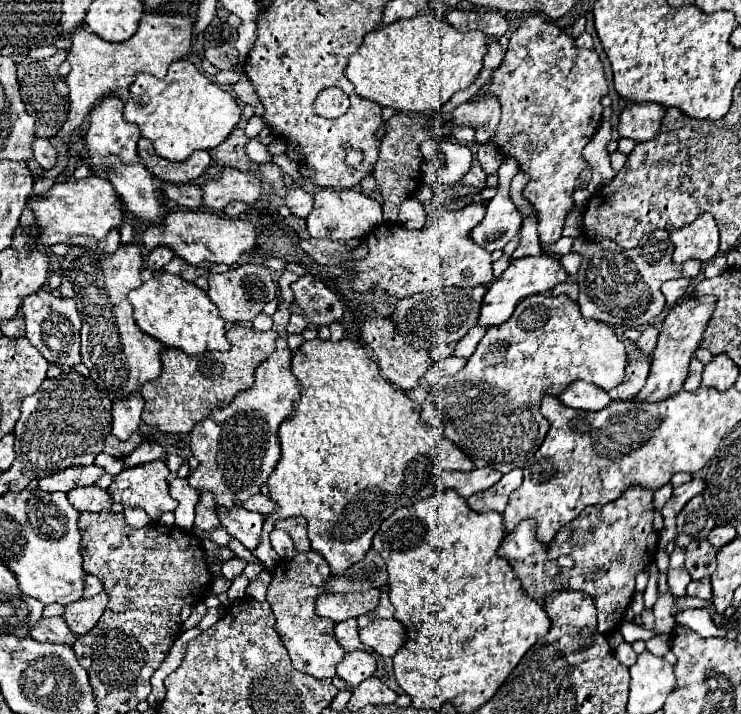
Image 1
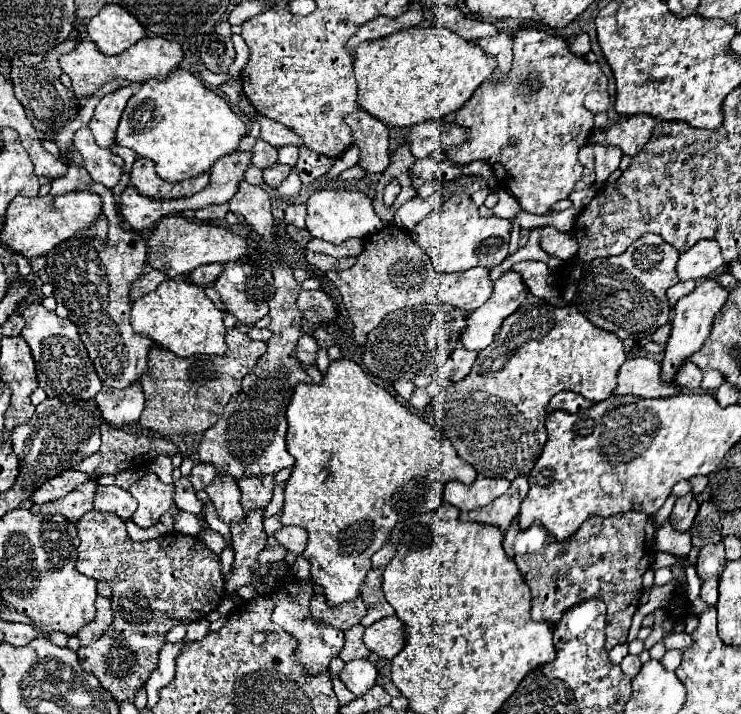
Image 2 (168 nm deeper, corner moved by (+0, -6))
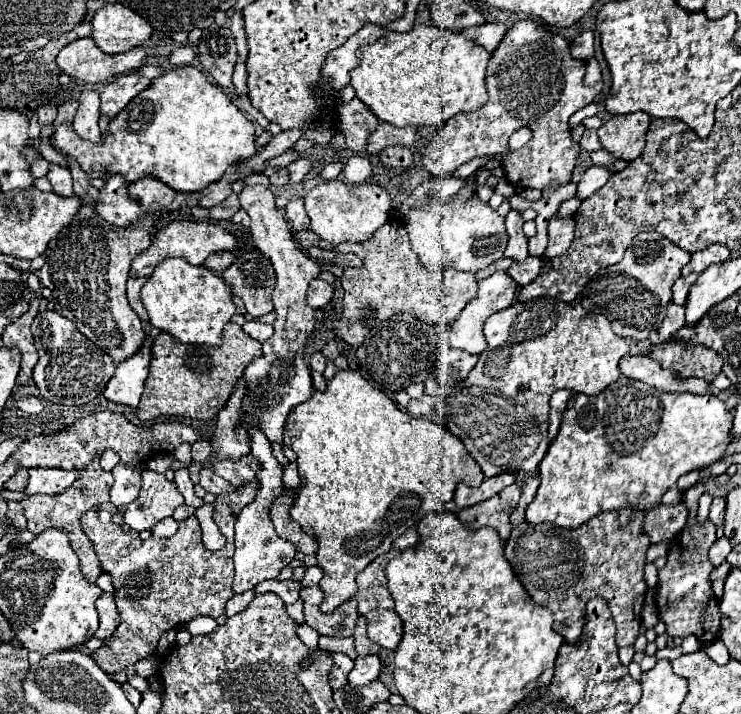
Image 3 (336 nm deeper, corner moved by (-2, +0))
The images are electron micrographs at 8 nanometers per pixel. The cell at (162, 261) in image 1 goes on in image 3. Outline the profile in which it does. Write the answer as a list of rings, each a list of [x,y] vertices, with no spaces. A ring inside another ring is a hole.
[[[130,278],[128,284],[126,284],[128,302],[130,302],[130,306],[134,308],[134,312],[136,312],[144,322],[148,322],[148,318],[146,318],[146,310],[144,310],[144,306],[142,306],[142,302],[140,302],[140,288],[142,288],[146,282],[148,282],[148,278]]]

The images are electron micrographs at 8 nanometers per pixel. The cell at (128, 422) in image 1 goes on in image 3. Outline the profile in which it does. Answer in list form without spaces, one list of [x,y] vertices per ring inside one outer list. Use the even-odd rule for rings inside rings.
[[[148,338],[148,342],[144,342],[142,350],[134,356],[128,358],[126,362],[116,366],[114,376],[110,378],[110,382],[106,384],[102,396],[110,402],[116,404],[124,404],[130,408],[136,408],[142,396],[142,388],[144,388],[144,380],[148,376],[148,362],[150,362],[150,346],[152,340]]]

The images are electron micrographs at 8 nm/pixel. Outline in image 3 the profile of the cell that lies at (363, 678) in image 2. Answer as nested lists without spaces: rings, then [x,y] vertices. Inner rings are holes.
[[[368,654],[368,656],[358,656],[354,660],[354,668],[348,674],[348,684],[350,686],[366,686],[372,680],[376,680],[380,674],[380,660],[376,654]]]

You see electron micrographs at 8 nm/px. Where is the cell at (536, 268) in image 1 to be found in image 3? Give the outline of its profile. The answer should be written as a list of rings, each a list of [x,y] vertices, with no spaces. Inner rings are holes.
[[[496,272],[490,278],[480,280],[478,282],[478,296],[474,300],[470,300],[466,304],[466,308],[460,312],[460,316],[454,320],[454,324],[450,328],[450,334],[448,334],[448,344],[452,348],[458,348],[458,350],[464,350],[464,352],[470,352],[470,354],[484,352],[486,350],[486,336],[484,336],[484,330],[482,330],[484,322],[492,314],[508,308],[516,298],[516,290],[518,290],[518,284],[510,278],[508,272]]]

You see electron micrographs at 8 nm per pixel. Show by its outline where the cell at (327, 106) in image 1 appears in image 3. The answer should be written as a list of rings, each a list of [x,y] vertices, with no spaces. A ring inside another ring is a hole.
[[[346,86],[338,92],[336,114],[338,114],[338,128],[346,136],[346,148],[356,154],[366,152],[368,138],[378,128],[380,120],[356,96],[352,86]]]

